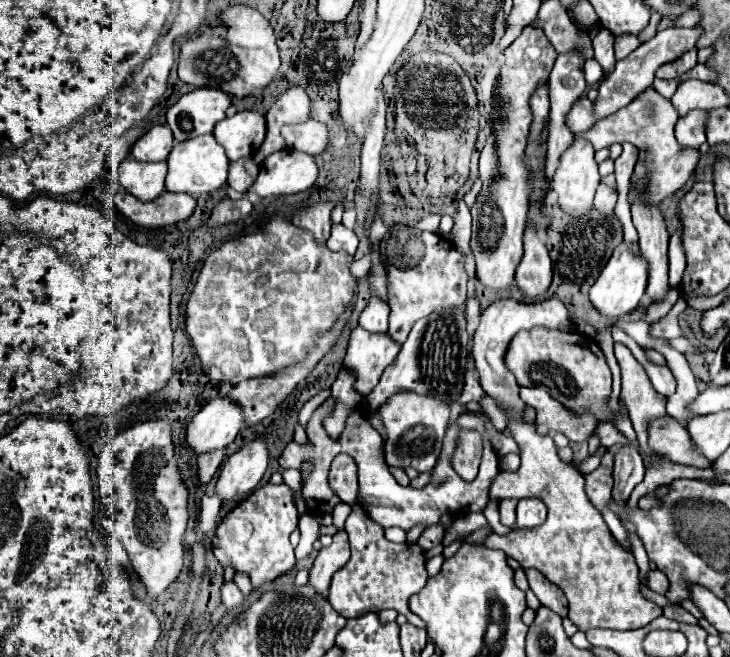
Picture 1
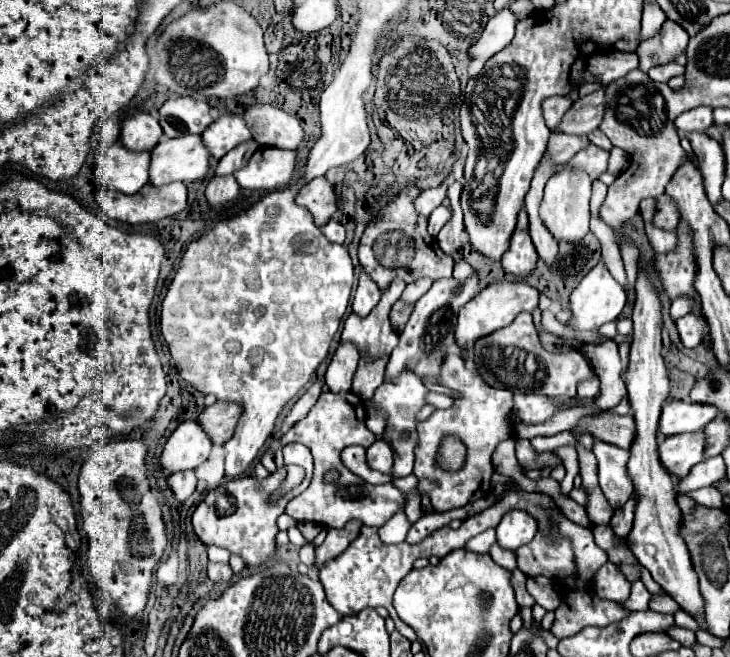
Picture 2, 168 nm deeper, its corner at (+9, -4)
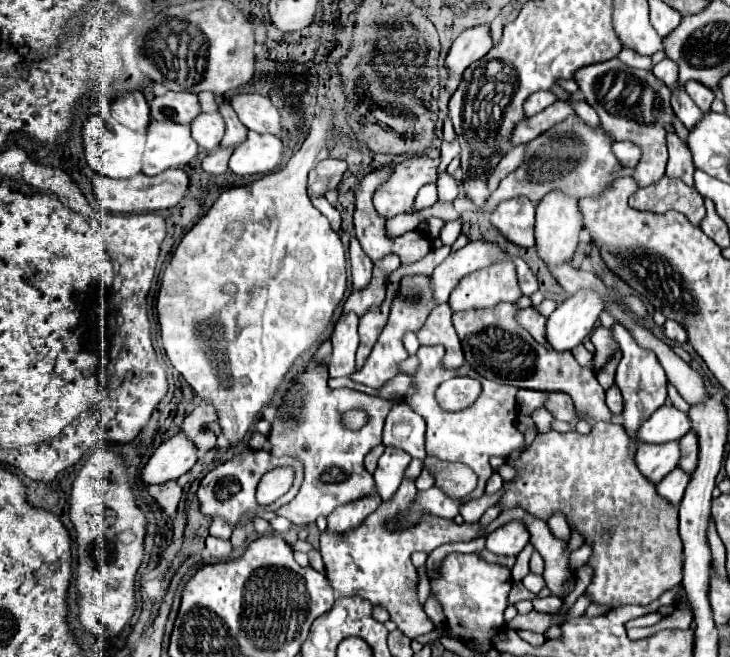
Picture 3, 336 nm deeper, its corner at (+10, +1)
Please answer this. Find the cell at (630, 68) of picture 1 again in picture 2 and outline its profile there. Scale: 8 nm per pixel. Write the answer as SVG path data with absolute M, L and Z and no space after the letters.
M599 88L593 94L577 98L571 110L563 114L563 122L559 122L559 126L553 132L577 134L577 136L589 134L601 124L603 110L605 110L605 88Z

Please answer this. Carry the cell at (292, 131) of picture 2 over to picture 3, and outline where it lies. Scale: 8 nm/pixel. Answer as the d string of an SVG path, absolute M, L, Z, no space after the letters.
M244 93L230 99L230 105L234 107L238 119L256 133L272 133L282 135L284 125L278 109L272 105L272 101L258 93Z

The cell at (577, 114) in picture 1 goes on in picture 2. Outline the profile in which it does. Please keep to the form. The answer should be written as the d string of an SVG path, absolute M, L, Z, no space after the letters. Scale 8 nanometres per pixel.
M551 96L543 100L543 118L547 122L549 128L555 128L561 122L561 116L565 114L565 110L571 106L571 98L569 96Z

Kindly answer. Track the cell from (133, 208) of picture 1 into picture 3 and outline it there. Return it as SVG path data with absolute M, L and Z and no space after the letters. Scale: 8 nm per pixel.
M168 169L158 177L146 177L140 173L138 177L130 177L126 181L102 177L100 173L94 177L94 195L99 207L110 213L148 213L164 211L178 205L188 189L188 175L182 169Z

